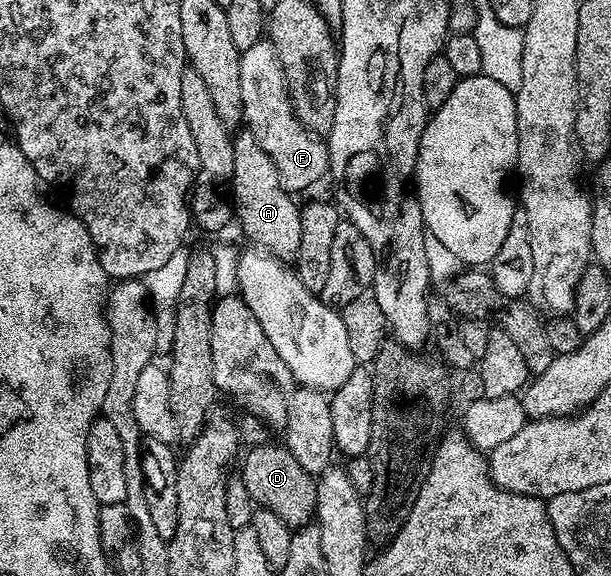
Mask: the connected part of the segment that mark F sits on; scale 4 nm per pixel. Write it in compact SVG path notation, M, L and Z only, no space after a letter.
M270 39L253 43L253 47L242 50L239 55L241 63L241 103L246 128L261 143L261 151L273 159L277 167L277 175L281 175L281 187L285 187L292 195L299 195L302 189L315 185L326 178L329 173L327 163L327 143L320 134L311 133L300 123L291 106L289 91L285 83L285 71L281 71L281 59L277 59L277 47L273 47Z

